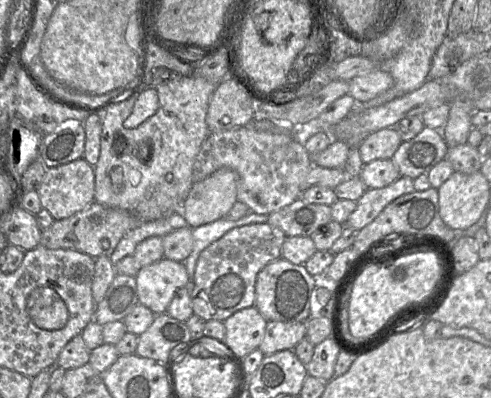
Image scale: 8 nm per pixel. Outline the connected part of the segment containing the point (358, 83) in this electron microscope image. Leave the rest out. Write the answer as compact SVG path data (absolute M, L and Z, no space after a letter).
M375 69L365 75L357 76L348 82L349 95L357 103L364 103L391 88L393 77L383 69Z

